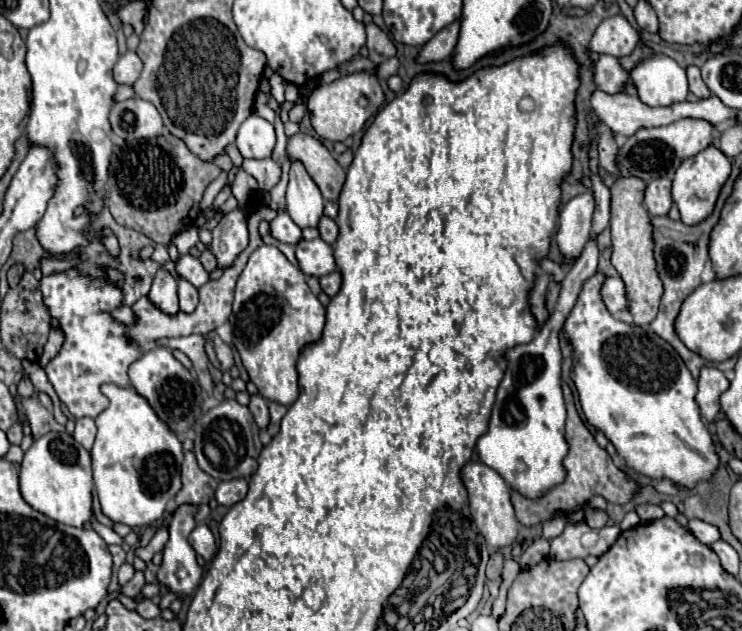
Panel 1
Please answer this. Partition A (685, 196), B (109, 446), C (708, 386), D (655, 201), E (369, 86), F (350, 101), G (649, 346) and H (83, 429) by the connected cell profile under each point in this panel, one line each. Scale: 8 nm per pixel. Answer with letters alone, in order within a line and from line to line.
A
B
C
D
E F
G
H

